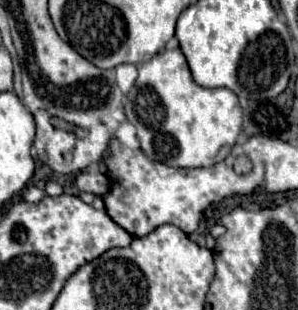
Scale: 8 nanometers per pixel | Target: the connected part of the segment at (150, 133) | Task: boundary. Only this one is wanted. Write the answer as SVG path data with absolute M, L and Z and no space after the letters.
M164 49L138 67L138 79L124 105L136 127L142 151L170 167L212 167L230 155L242 131L242 109L230 89L204 89L194 83L180 49Z

